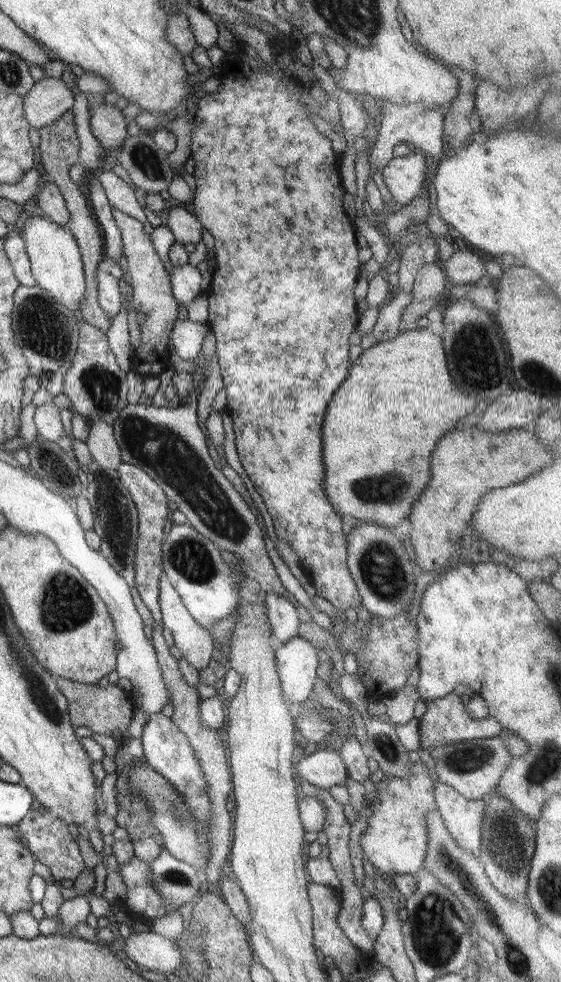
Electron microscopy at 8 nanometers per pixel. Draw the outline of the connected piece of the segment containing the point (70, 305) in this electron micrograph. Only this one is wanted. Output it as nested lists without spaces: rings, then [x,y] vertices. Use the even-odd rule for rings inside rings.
[[[33,215],[25,218],[21,236],[30,262],[30,273],[35,285],[42,288],[55,302],[62,304],[74,314],[78,314],[84,295],[84,272],[82,260],[73,235],[59,224],[49,219]]]

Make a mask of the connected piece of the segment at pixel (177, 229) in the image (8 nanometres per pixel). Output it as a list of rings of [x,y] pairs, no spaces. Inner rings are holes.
[[[178,204],[169,209],[166,227],[173,233],[175,243],[195,245],[201,242],[200,222]]]

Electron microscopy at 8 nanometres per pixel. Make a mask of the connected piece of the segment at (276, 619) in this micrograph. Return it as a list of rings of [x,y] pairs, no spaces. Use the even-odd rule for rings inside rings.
[[[265,592],[266,617],[270,633],[275,636],[279,644],[296,636],[299,619],[293,603],[271,592]]]

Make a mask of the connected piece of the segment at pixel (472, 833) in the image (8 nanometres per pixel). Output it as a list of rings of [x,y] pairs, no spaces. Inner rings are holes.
[[[433,778],[433,782],[436,810],[447,832],[457,846],[461,846],[471,856],[477,856],[485,798],[469,800],[436,778]]]

